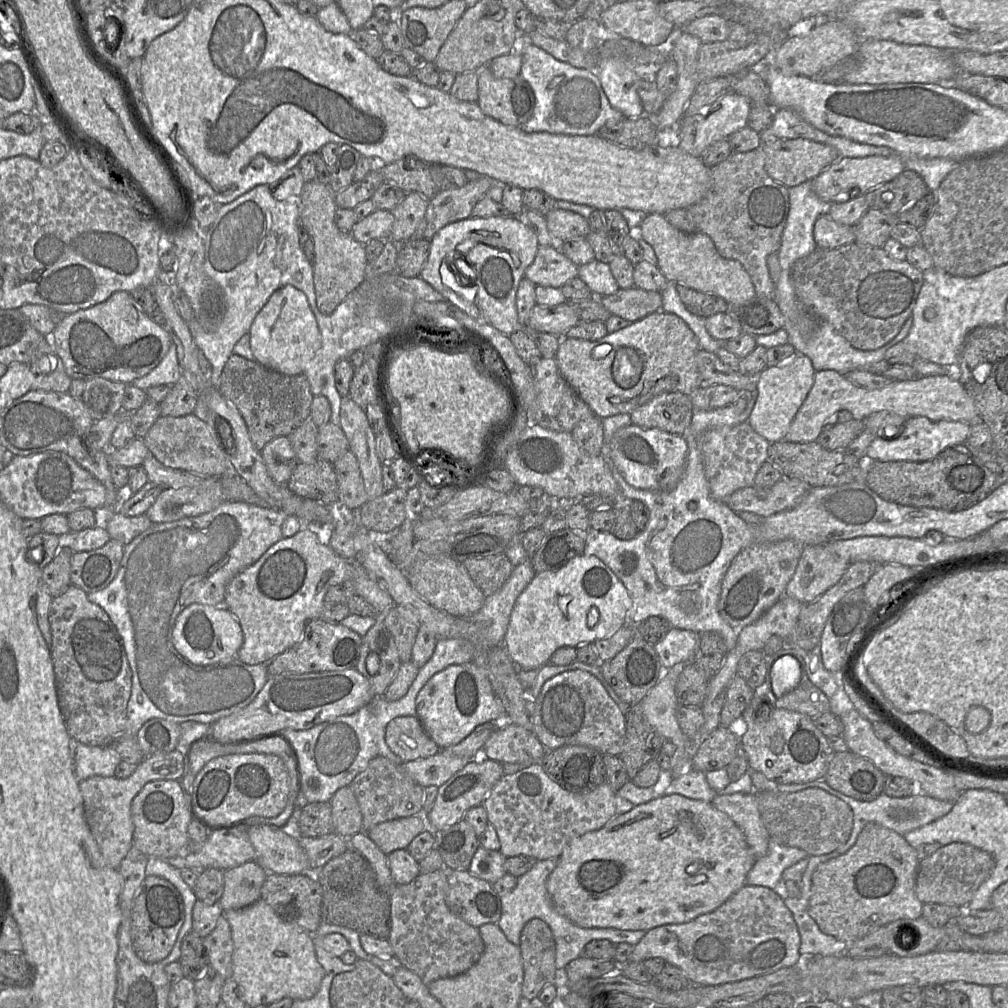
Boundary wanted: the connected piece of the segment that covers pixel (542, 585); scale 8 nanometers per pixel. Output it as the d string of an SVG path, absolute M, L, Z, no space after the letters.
M577 556L556 572L541 572L518 596L513 607L503 645L519 670L538 670L552 654L564 646L591 645L613 635L626 624L632 599L612 570L596 556Z

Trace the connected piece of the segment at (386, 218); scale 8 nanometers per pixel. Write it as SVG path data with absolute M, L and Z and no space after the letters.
M374 210L367 217L358 220L351 231L352 237L362 245L372 239L389 239L390 231L394 222L391 211Z

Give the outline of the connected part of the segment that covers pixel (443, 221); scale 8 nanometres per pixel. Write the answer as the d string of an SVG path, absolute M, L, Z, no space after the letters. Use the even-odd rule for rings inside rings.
M480 176L462 187L439 191L428 201L424 219L410 239L431 240L446 225L471 217L474 205L493 184L494 181L489 177Z

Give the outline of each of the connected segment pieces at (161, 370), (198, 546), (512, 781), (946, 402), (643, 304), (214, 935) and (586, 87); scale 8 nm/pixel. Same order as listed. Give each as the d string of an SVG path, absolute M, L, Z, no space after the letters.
M171 343L168 352L162 361L147 375L132 382L132 385L146 391L150 387L158 385L173 386L181 377L182 371L179 366L176 345Z
M224 502L213 510L195 517L185 517L172 522L153 524L150 528L136 536L130 543L125 545L120 567L112 582L100 591L87 593L89 601L99 605L108 614L124 642L128 663L132 673L132 689L127 708L127 733L136 736L143 724L153 718L176 722L180 724L181 731L178 749L186 751L193 743L211 736L209 734L210 725L212 723L245 708L261 691L268 680L268 663L249 665L238 658L234 658L226 662L219 662L211 665L193 664L187 658L182 656L175 648L172 640L172 629L179 613L190 604L198 603L210 606L224 606L227 585L237 574L254 564L273 544L283 538L281 526L286 518L287 516L282 512L272 508L256 506L245 502Z
M536 763L516 773L503 775L492 787L482 804L486 810L488 822L493 825L497 833L500 842L499 851L506 858L528 856L536 860L545 860L558 858L573 839L602 828L612 819L616 815L616 796L616 791L608 782L588 793L571 793L547 775L542 763Z
M819 370L815 372L814 384L807 398L796 414L790 429L783 440L794 443L817 441L822 429L828 424L843 423L851 420L864 421L869 416L888 411L906 419L923 416L932 420L954 420L973 423L980 419L976 404L960 381L955 377L955 372L946 375L919 376L910 381L895 382L891 385L868 390L854 385L845 375L833 370Z
M636 286L619 289L608 296L596 296L602 305L614 316L630 322L638 321L647 315L662 310L662 297L659 292L647 291Z
M222 915L215 929L204 937L209 968L216 970L226 981L233 974L233 940L228 920Z
M520 33L518 52L522 56L520 76L532 87L535 94L535 106L531 117L520 126L526 133L549 132L567 135L594 135L608 123L621 120L623 114L609 102L597 72L591 69L575 67L569 63L557 60L545 50L528 42L525 34Z

